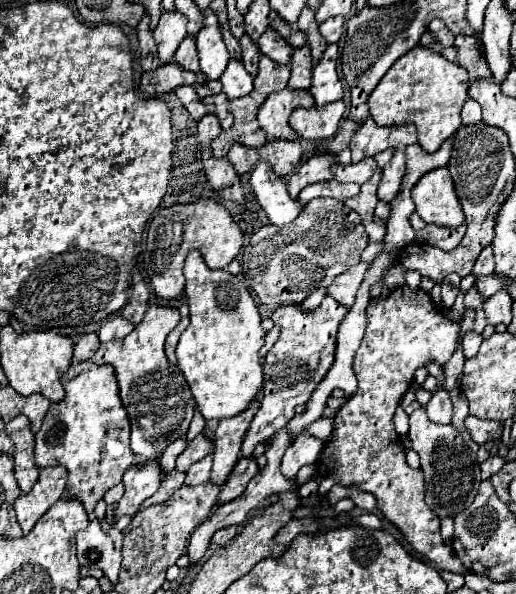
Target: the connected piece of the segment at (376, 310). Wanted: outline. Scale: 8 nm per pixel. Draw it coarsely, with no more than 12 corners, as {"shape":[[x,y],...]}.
{"shape":[[422,287],[368,305],[358,391],[334,417],[324,475],[372,493],[438,569],[466,573],[426,507],[392,415],[460,323]]}

